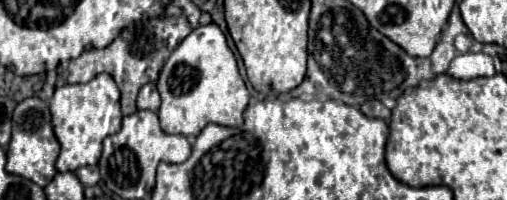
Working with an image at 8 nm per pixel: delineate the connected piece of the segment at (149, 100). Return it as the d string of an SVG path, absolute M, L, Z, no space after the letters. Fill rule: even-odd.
M148 83L140 89L138 93L138 101L136 101L138 109L148 109L148 111L158 111L160 107L160 95L156 91L156 83Z

